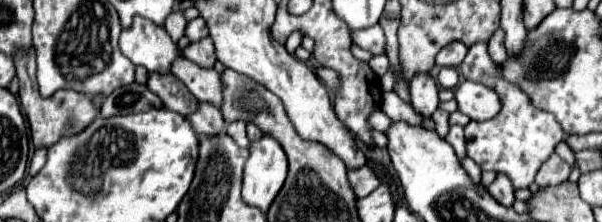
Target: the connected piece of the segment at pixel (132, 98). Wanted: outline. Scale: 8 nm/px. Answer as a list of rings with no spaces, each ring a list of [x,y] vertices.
[[[133,82],[133,84],[127,84],[127,86],[121,86],[121,88],[113,90],[103,100],[101,116],[103,118],[125,116],[125,114],[145,112],[149,108],[163,108],[163,102],[147,86]]]

